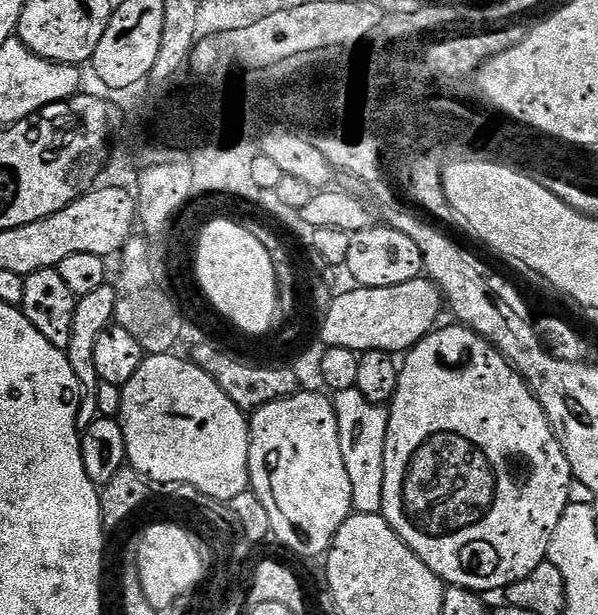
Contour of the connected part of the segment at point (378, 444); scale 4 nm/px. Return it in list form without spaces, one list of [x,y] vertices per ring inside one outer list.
[[[357,388],[337,391],[332,401],[338,421],[340,452],[344,456],[344,468],[348,468],[348,480],[352,480],[354,510],[359,514],[381,514],[386,418],[374,411],[377,410],[375,403],[366,399]]]

